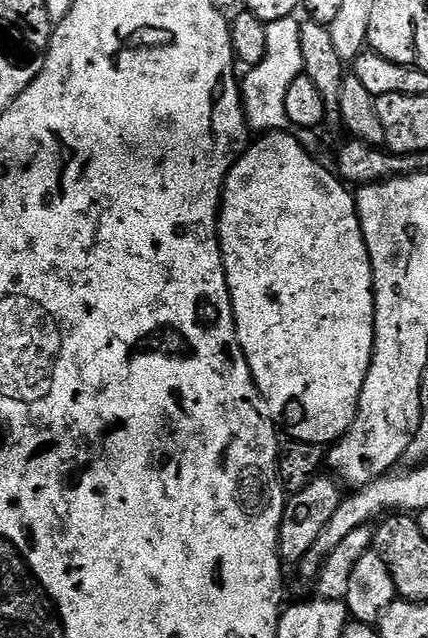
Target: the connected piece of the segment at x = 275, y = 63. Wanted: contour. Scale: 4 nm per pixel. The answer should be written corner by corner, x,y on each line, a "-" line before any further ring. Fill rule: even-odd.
296,16
267,24
265,57
241,81
243,108
248,126
257,133
279,133
290,128
285,99
291,83
303,72
300,20

